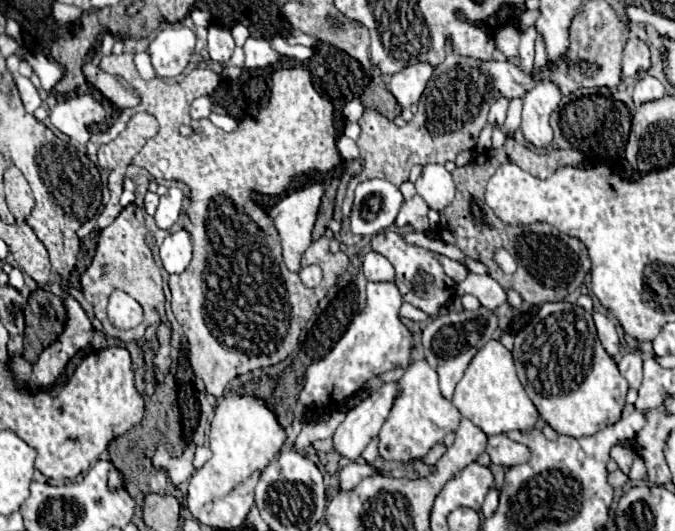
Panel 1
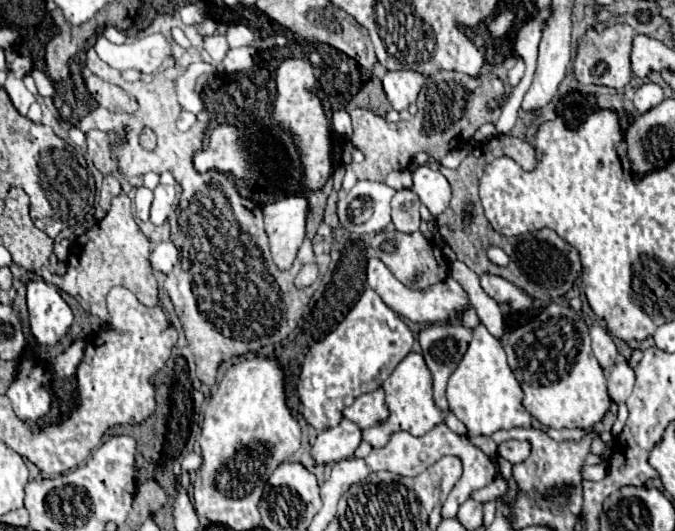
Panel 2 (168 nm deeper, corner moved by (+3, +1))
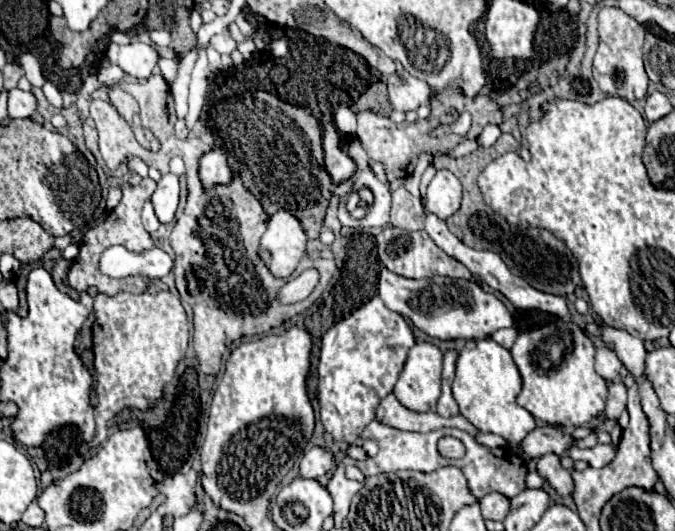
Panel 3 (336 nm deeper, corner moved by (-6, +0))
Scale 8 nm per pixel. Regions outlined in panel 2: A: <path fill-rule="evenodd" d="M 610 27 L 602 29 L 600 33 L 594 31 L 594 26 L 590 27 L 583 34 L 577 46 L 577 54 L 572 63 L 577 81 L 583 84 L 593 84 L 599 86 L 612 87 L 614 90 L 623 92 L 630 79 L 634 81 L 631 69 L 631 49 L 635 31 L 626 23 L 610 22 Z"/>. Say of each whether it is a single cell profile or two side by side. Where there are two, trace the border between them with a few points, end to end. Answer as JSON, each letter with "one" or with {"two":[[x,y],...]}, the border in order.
{"A":"one"}

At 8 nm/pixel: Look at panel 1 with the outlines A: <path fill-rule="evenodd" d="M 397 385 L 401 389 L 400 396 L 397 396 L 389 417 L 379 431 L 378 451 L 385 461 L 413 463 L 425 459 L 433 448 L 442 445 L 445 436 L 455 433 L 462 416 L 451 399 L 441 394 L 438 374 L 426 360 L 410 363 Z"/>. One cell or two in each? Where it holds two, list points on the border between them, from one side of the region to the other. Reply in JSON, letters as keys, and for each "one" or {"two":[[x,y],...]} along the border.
{"A":"one"}

